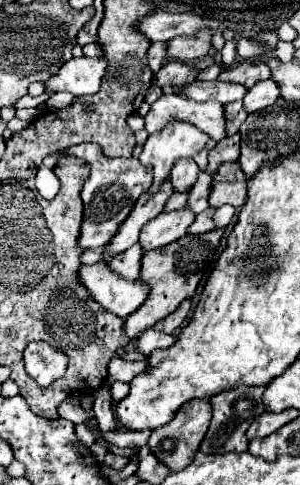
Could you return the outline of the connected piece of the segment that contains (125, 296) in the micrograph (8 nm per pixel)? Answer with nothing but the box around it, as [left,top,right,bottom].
[79,262,149,318]

